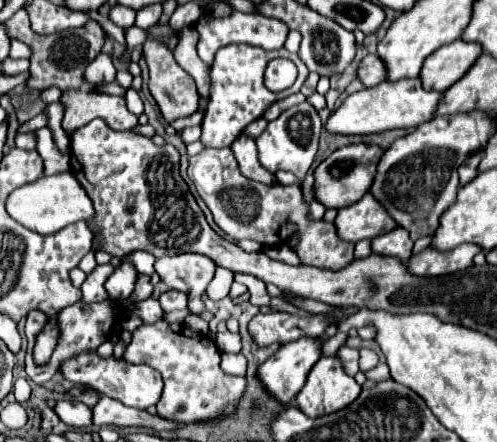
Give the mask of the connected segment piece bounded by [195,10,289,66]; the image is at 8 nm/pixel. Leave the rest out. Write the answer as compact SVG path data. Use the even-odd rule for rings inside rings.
M233 10L231 14L217 16L217 18L213 18L209 12L203 12L201 18L195 22L195 28L199 32L199 42L197 42L199 58L209 66L213 64L217 50L223 48L223 46L249 44L249 46L257 46L257 48L263 48L263 50L277 50L277 48L283 46L283 42L287 38L287 32L289 32L287 24L277 20L277 18L267 18L267 16L261 16L261 14L239 12L239 10Z

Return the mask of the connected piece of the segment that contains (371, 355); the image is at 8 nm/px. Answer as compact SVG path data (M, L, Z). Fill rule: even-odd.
M360 349L359 367L361 371L368 371L379 363L378 355L370 349Z

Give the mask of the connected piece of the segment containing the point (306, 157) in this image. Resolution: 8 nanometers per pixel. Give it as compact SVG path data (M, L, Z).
M303 102L303 104L297 104L297 106L289 108L289 110L285 110L277 120L269 122L265 132L257 138L259 162L269 172L291 170L299 180L303 180L309 166L311 166L311 162L313 162L313 158L315 158L321 130L323 130L321 118L319 118L317 110L309 102Z

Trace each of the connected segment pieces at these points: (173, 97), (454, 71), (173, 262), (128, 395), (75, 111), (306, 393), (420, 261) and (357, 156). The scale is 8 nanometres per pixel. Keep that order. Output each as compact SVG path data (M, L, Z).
M153 24L151 28L147 28L147 42L143 44L143 56L147 60L147 66L149 66L149 72L151 72L151 78L149 78L149 90L151 90L151 96L155 98L159 110L161 110L161 116L165 118L165 122L175 122L175 118L187 118L191 114L197 112L199 108L199 92L193 84L193 78L173 60L173 52L171 48L159 40L159 38L171 38L175 32L169 24Z
M455 40L445 48L439 48L423 62L419 74L423 88L433 92L447 90L463 76L465 70L471 68L471 64L477 60L479 54L481 54L479 44L469 44L463 40Z
M197 254L163 256L155 262L155 270L169 288L177 288L189 294L189 310L193 314L201 314L207 310L201 294L215 274L213 260Z
M97 354L77 356L73 360L67 360L61 366L61 372L67 380L71 380L75 384L93 386L103 396L115 398L115 400L123 402L125 406L133 406L133 408L141 408L141 410L151 408L145 404L157 404L161 390L163 390L163 380L161 380L161 374L157 370L153 370L147 364L127 364L125 360L115 360L113 356L107 360L101 360Z
M21 8L5 22L5 26L7 26L9 36L19 38L25 44L29 44L29 48L33 52L31 68L29 68L31 76L27 80L27 86L35 88L35 90L43 90L47 86L57 86L63 92L59 102L63 104L63 110L65 110L65 114L63 114L63 130L65 132L69 128L79 128L81 124L87 124L95 116L101 116L113 130L131 130L137 124L137 116L127 110L125 98L97 92L95 86L85 80L87 64L91 64L95 60L95 56L99 54L99 50L105 44L105 32L99 22L89 18L87 24L81 28L67 28L63 32L43 36L43 34L33 32L27 12L25 12L25 8Z
M321 358L309 372L305 386L297 394L297 406L305 416L319 418L349 406L361 392L361 386L347 376L337 358Z
M461 244L461 248L455 248L453 252L433 252L433 248L427 248L413 256L407 268L415 276L445 276L469 268L479 250L481 248L475 244Z
M353 144L353 146L335 150L315 168L313 194L317 202L321 202L327 210L331 208L339 210L339 208L355 204L363 194L367 194L369 184L373 182L373 172L375 172L379 156L381 156L381 148L369 146L369 144Z

